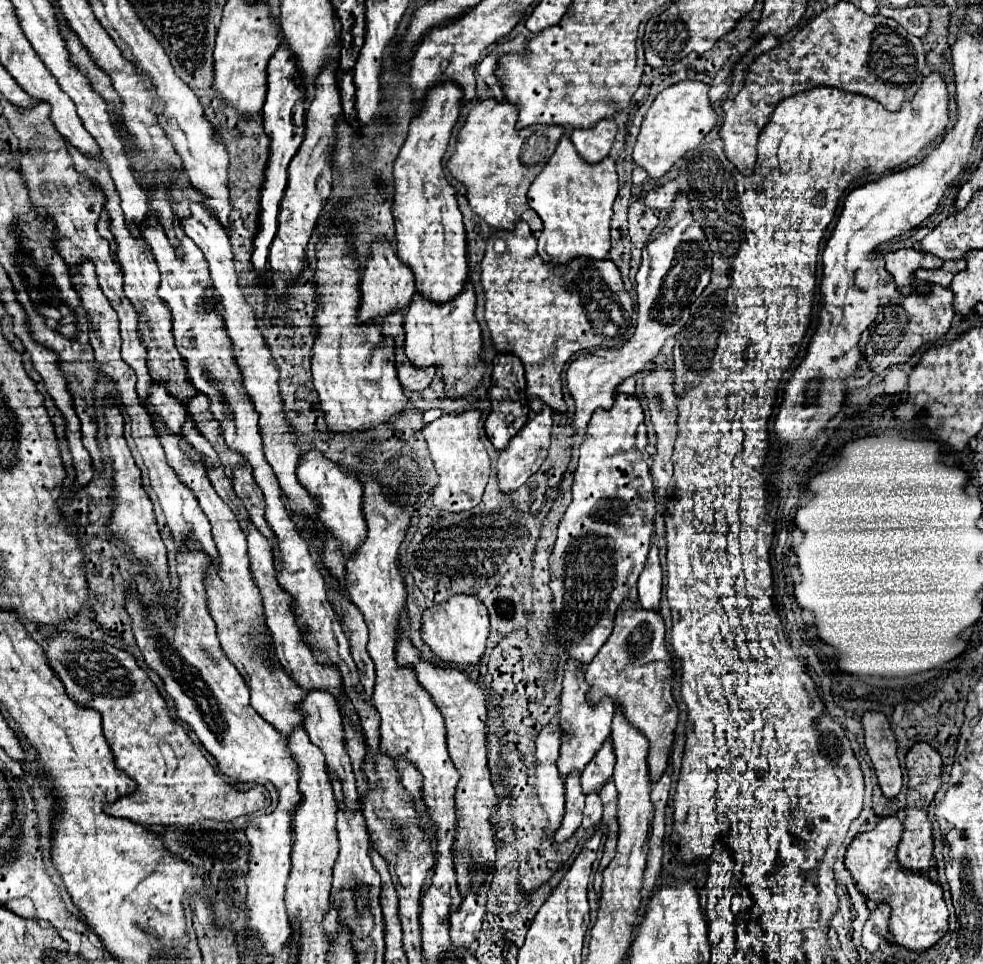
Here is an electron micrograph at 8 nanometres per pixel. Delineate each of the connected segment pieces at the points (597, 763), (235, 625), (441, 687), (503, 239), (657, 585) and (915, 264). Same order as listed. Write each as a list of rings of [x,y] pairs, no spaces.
[[[607,740],[603,748],[595,754],[595,758],[581,772],[583,794],[591,794],[603,788],[603,784],[613,778],[613,768],[615,768],[615,754],[613,754],[611,740]]]
[[[155,422],[155,426],[161,436],[169,466],[177,472],[179,480],[195,494],[201,510],[211,522],[211,534],[213,534],[221,560],[219,560],[219,568],[215,568],[213,562],[207,568],[207,574],[209,574],[207,576],[207,596],[209,596],[209,612],[217,624],[217,634],[219,634],[223,652],[227,654],[227,658],[231,658],[231,662],[243,674],[251,690],[251,706],[267,722],[271,722],[277,730],[281,730],[287,736],[293,726],[303,722],[303,716],[299,714],[295,704],[303,700],[305,690],[299,688],[297,682],[291,678],[291,674],[279,664],[279,660],[275,658],[275,652],[269,646],[269,630],[267,630],[267,624],[263,622],[263,598],[259,598],[259,586],[255,586],[255,578],[251,578],[247,538],[243,530],[239,528],[235,514],[213,490],[201,462],[193,462],[187,454],[179,450],[179,442],[175,434],[167,434],[167,428],[163,428],[159,422]]]
[[[403,634],[397,642],[399,648],[399,664],[411,664],[415,668],[419,684],[431,694],[437,708],[441,710],[445,718],[447,728],[447,748],[449,756],[461,774],[455,802],[457,802],[457,840],[453,846],[455,852],[455,870],[457,870],[457,882],[459,892],[463,896],[463,902],[455,914],[451,914],[449,922],[449,934],[451,942],[455,946],[469,948],[477,940],[477,928],[481,928],[485,918],[485,902],[487,902],[487,890],[493,880],[493,864],[495,864],[495,840],[493,840],[493,826],[489,824],[489,816],[493,812],[491,804],[495,806],[497,794],[491,786],[491,776],[487,768],[487,750],[485,750],[485,690],[481,690],[477,684],[473,684],[463,672],[453,668],[437,668],[431,662],[425,662],[419,656],[419,650],[407,640]]]
[[[519,222],[511,232],[497,230],[491,234],[487,240],[485,258],[481,262],[481,286],[485,290],[485,320],[491,330],[493,344],[497,352],[513,352],[521,358],[527,380],[525,394],[529,406],[535,410],[539,410],[541,404],[547,404],[559,412],[567,408],[561,394],[561,372],[575,352],[591,346],[623,346],[623,342],[631,336],[633,300],[623,290],[621,272],[615,262],[575,258],[567,264],[551,266],[539,258],[535,250],[535,236],[527,222]]]
[[[653,544],[647,556],[647,564],[645,570],[639,576],[637,588],[639,588],[639,604],[645,610],[655,610],[659,606],[661,600],[661,588],[663,588],[663,572],[661,572],[661,564],[659,564],[659,550]]]
[[[901,248],[895,252],[885,254],[885,268],[893,274],[897,288],[901,290],[901,294],[911,294],[913,290],[913,274],[917,268],[939,268],[943,266],[941,258],[935,258],[935,266],[923,266],[925,260],[925,252],[919,252],[915,248]]]

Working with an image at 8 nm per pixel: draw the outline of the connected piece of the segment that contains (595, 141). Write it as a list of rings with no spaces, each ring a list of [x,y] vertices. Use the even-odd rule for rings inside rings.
[[[599,120],[589,130],[573,130],[571,142],[573,142],[577,154],[585,162],[597,164],[609,154],[615,134],[617,134],[617,124],[613,120]]]

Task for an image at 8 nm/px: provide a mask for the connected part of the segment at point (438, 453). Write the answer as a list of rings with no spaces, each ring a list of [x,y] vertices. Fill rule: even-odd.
[[[479,410],[463,414],[443,414],[439,420],[425,424],[421,430],[431,460],[437,470],[437,486],[431,490],[431,500],[437,508],[447,512],[461,512],[477,506],[489,478],[489,454],[479,440]]]

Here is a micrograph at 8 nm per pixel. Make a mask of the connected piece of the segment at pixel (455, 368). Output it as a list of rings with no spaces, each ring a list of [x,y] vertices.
[[[467,282],[463,294],[447,304],[427,302],[419,294],[413,296],[405,312],[405,354],[415,368],[433,366],[439,370],[443,380],[443,390],[449,398],[469,396],[477,390],[489,366],[481,360],[481,328],[475,320],[475,292]]]

